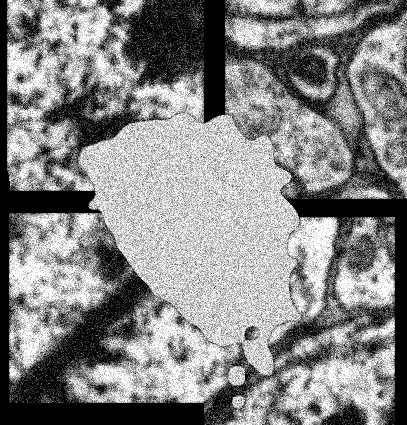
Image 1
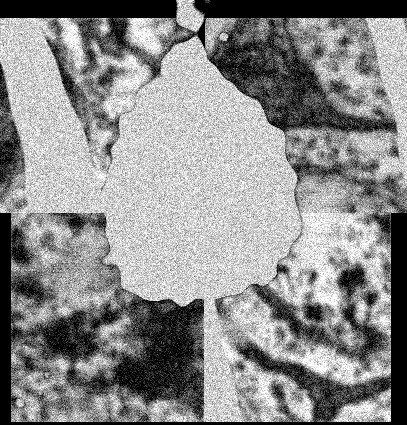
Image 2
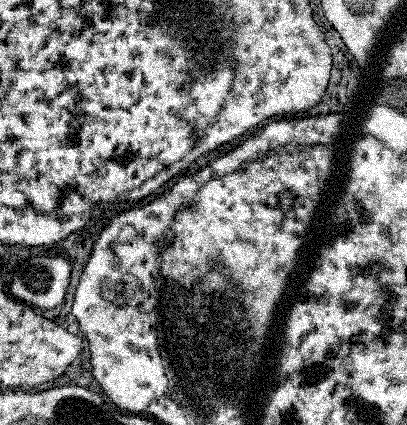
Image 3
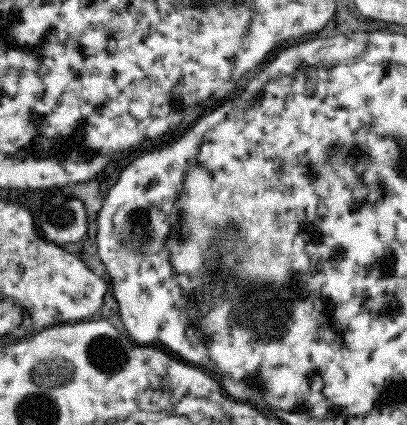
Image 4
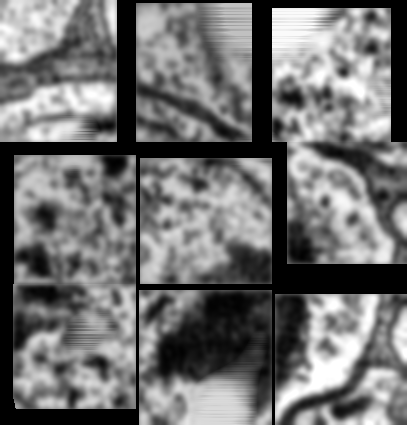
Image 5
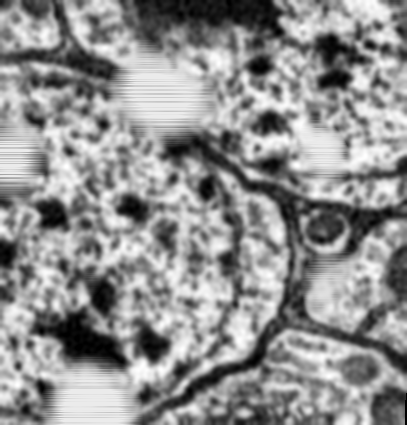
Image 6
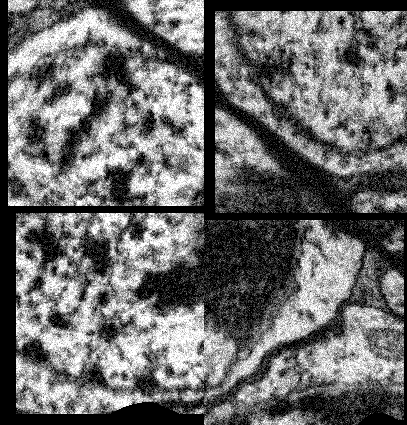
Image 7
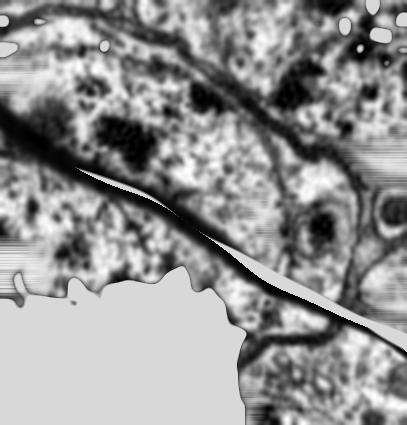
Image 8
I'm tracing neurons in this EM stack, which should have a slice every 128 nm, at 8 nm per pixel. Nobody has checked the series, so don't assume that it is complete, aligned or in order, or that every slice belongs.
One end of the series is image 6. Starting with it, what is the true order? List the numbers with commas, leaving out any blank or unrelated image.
6, 1, 8, 4, 3, 5, 7, 2

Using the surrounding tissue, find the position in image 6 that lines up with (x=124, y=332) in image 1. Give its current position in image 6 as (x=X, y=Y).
(x=75, y=338)

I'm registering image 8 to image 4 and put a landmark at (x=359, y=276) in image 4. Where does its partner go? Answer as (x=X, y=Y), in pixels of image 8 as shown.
(x=107, y=255)

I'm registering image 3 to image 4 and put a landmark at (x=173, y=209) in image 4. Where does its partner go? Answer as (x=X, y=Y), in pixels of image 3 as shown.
(x=151, y=275)

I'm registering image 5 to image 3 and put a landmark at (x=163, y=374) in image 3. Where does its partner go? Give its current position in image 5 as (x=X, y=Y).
(x=307, y=346)

